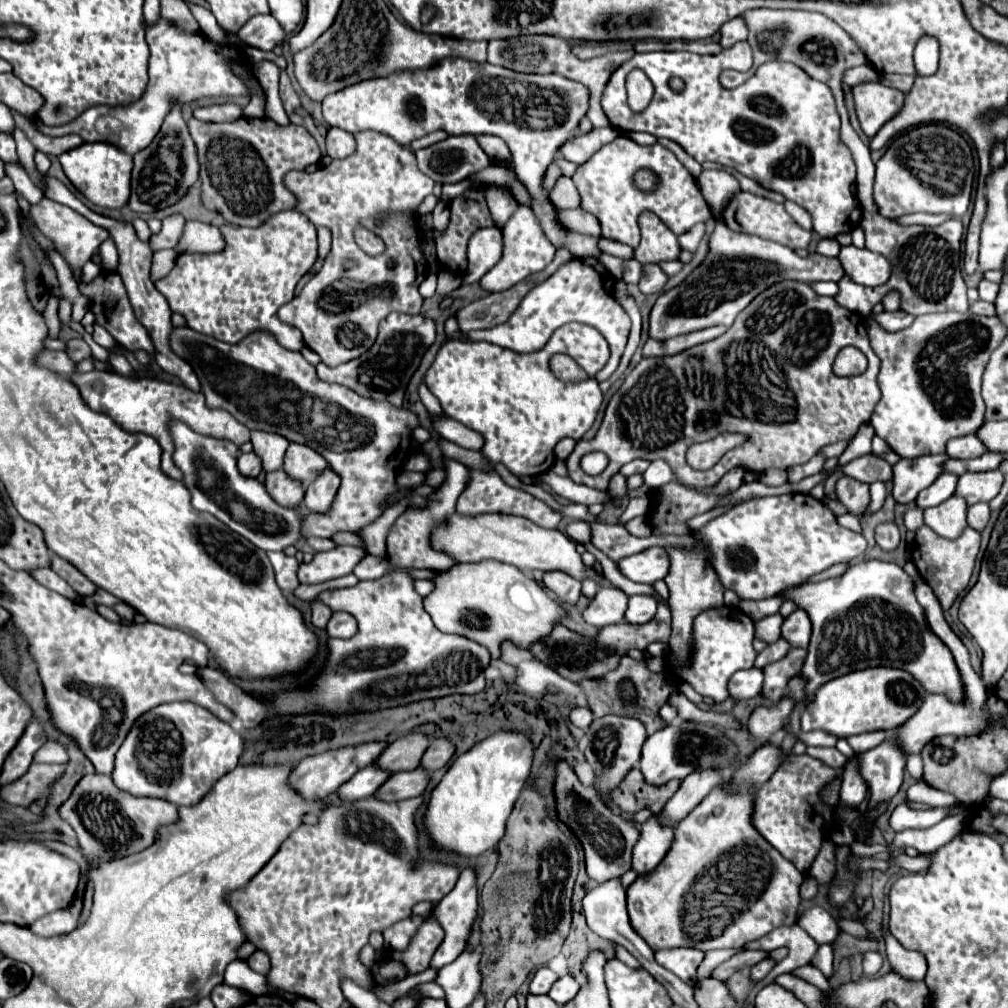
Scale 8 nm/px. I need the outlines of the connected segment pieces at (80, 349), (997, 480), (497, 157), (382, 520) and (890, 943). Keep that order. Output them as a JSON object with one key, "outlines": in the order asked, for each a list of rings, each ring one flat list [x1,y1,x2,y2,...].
{"outlines":[[[81,337,67,341,67,347,67,353,77,361,83,360,91,353,90,347]],[[985,471,985,473,965,473,959,477,955,495,967,499,967,505,975,505,979,501,989,503,1001,491,1003,475,999,471]],[[479,135,477,137,477,143,481,145,481,149,489,155,489,159,493,163,499,163,499,165,507,165,511,161,511,153,505,145,505,141,501,137,495,137,495,135]],[[403,499,386,509,381,517,367,527,363,528,358,535,365,541,369,554,384,557,386,555,386,538,396,519,406,510,407,501]],[[883,929,883,935,885,935,885,945,887,945,887,957,891,961,893,971,899,973,903,979,907,977,907,981,923,981,927,973,925,955,903,949,899,941,887,929]]]}

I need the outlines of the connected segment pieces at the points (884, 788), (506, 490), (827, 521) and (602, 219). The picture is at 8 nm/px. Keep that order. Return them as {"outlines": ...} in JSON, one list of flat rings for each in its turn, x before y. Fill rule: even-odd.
{"outlines":[[[887,735,887,739,875,749,861,753,861,775,869,783,871,791,869,809,899,791,905,773,905,761,907,753,897,745,893,735]],[[471,469,471,483,469,487,461,493,461,497,457,499,457,513,461,515,481,515,481,513,511,513,511,515,519,515,525,517,541,527,553,529,559,525,559,521,563,519,561,513,557,513,555,509,551,509,547,503,541,503,539,499,535,499,533,495,521,491,521,489,513,489,509,487,495,471,483,473,483,471,475,471]],[[803,493,739,503,699,531,709,553,709,563,723,587,735,591,739,599,753,601,775,597,831,565,849,563,867,547,863,535,837,525,833,511,823,501]],[[619,137,609,145,605,145,603,149,599,149,587,163,583,163,577,175,573,177,573,181,583,199,581,207,599,219,601,229,605,229,605,237,633,245,639,243,641,237,637,219,643,211,655,213,675,235,681,235,687,229,691,229,695,223,701,221,705,223,711,217,699,187,695,187,695,179,685,169,677,161,677,157,663,147,657,145,641,147,633,139],[639,169,653,171,659,177,661,189,655,187,653,191,645,191,645,193,637,189,637,185,633,183,633,173,637,173],[627,171,631,173,625,179,615,177,615,173,627,173]]]}

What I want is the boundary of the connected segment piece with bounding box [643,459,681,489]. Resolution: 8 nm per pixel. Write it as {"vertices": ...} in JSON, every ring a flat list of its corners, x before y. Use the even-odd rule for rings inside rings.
{"vertices":[[655,459,643,475,645,475,645,483,647,483,651,489,659,489,661,485,667,485,667,483,681,483,681,481,673,475,671,467,669,467,663,459]]}

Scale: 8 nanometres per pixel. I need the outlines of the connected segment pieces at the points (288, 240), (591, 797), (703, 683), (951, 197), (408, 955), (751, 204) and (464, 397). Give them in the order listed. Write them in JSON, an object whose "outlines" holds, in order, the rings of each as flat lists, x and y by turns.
{"outlines":[[[295,209,269,217,265,225,249,229,223,225,225,249,221,253,179,253,171,273,155,283,171,311,185,317,191,329,225,343,239,343,257,329,271,331,291,351,303,349,301,333,279,321,277,309,293,299,297,281,317,261,315,225]],[[565,761,557,765,555,801,559,819,571,827,585,849,587,875,591,879,595,879,597,883,605,883,609,879,619,879,625,871,631,869,631,851,639,839,639,829,631,821,623,821,621,815,613,813,593,787,585,787,577,779,573,769]],[[723,605,723,607,703,611,695,619,693,657,689,661,689,667,681,669,677,673,677,677,691,683,699,695,711,697,715,703,723,703,725,699,729,699,727,683,729,683,731,675,739,669,753,667,753,661,757,657,757,651,751,645,753,637,755,637,753,621,739,607,725,607]],[[941,123,919,125,891,141,885,155,877,161,873,199,887,219,909,213,949,213,961,217,971,201,973,153,967,139]],[[433,917,425,919,421,923,421,927,417,929,417,933,411,937,405,951,387,949,383,959,399,961,407,969,407,975,421,973,429,967,429,961,431,961,433,953,437,951,437,947,441,945,443,937,445,937,445,933,441,929,441,925,437,923,437,919,433,919]],[[739,191,733,201,729,201,725,213,723,213,723,219,729,227,735,227,735,223,739,225,739,231,745,231,745,233,751,233,751,235,759,235,763,239,771,239,771,241,777,241,781,245,787,245,791,249,807,249,809,241,811,241,811,233,805,231,803,227,799,227,791,217,789,213,785,211,783,205,775,203,775,201,769,201,765,197,757,197,753,193,745,193,745,191]],[[569,323,553,333,553,337,549,339,543,351,529,355,519,355,509,349,499,349,497,345,491,343,461,343,457,339,447,341,437,351,435,361,431,363,431,367,423,377,423,383,441,401,443,411,451,419,467,425,469,429,485,437,481,453,491,461,491,465,503,463,513,475,539,475,553,467,556,460,553,453,555,443,563,437,579,441,593,425,597,411,603,403,603,393,595,379,571,383,571,381,561,381,553,375,553,371,549,369,549,359,555,353,565,353,571,359,575,359,589,377,593,377,599,369,603,369,603,365,609,359,609,347,605,337,601,337,601,333,581,323]]]}

